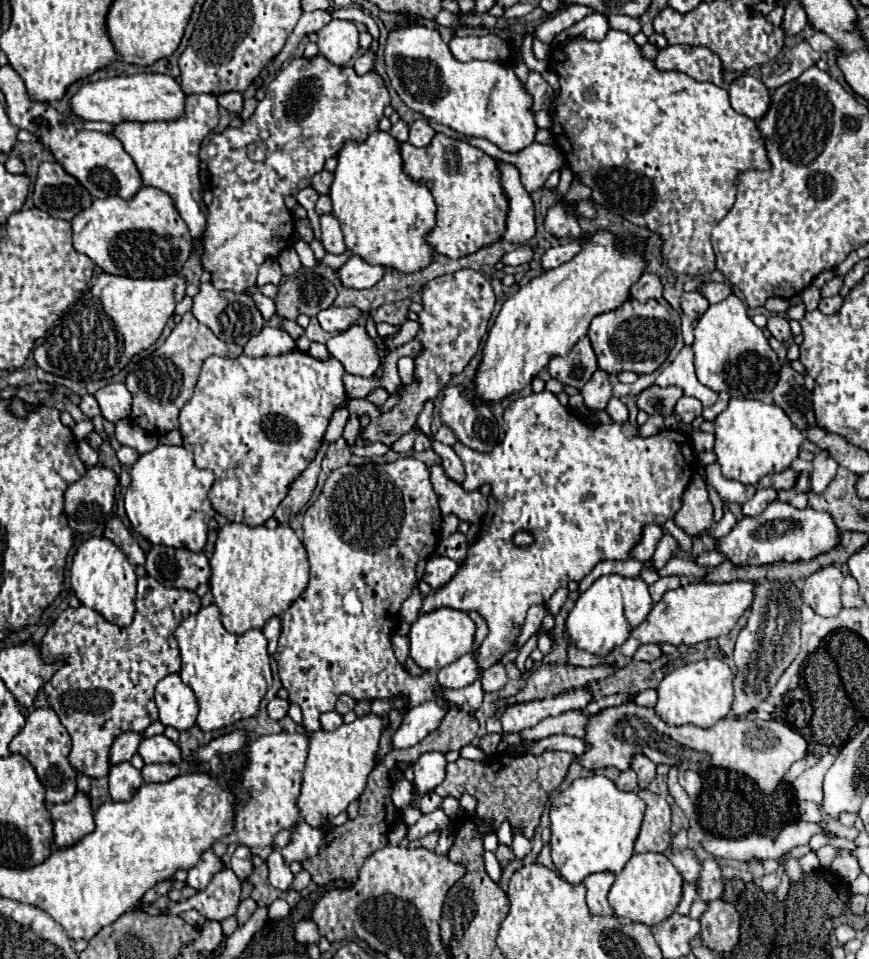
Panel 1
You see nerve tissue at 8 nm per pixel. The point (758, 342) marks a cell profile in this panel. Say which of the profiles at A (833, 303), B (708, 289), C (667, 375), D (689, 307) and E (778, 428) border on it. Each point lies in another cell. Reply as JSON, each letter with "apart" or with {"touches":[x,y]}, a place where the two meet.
{"A":"apart","B":{"touches":[722,300]},"C":{"touches":[696,374]},"D":{"touches":[695,323]},"E":{"touches":[749,399]}}

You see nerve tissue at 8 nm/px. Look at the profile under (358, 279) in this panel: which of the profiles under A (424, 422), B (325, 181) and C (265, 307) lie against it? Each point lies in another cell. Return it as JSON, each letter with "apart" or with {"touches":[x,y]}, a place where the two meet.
{"A":"apart","B":"apart","C":"apart"}

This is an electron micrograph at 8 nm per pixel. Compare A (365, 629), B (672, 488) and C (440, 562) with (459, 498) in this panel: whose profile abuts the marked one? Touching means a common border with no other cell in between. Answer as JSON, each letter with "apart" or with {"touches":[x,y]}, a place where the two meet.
{"A":{"touches":[434,491]},"B":{"touches":[486,510]},"C":"apart"}

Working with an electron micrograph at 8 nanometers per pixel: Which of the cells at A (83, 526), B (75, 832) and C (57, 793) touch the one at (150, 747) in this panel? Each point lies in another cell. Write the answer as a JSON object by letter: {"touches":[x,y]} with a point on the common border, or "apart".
{"A":"apart","B":"apart","C":"apart"}

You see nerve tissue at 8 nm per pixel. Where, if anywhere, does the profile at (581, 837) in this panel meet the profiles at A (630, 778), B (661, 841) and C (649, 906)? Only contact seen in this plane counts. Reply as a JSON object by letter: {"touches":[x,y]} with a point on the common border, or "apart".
{"A":{"touches":[623,789]},"B":{"touches":[642,819]},"C":{"touches":[624,864]}}

